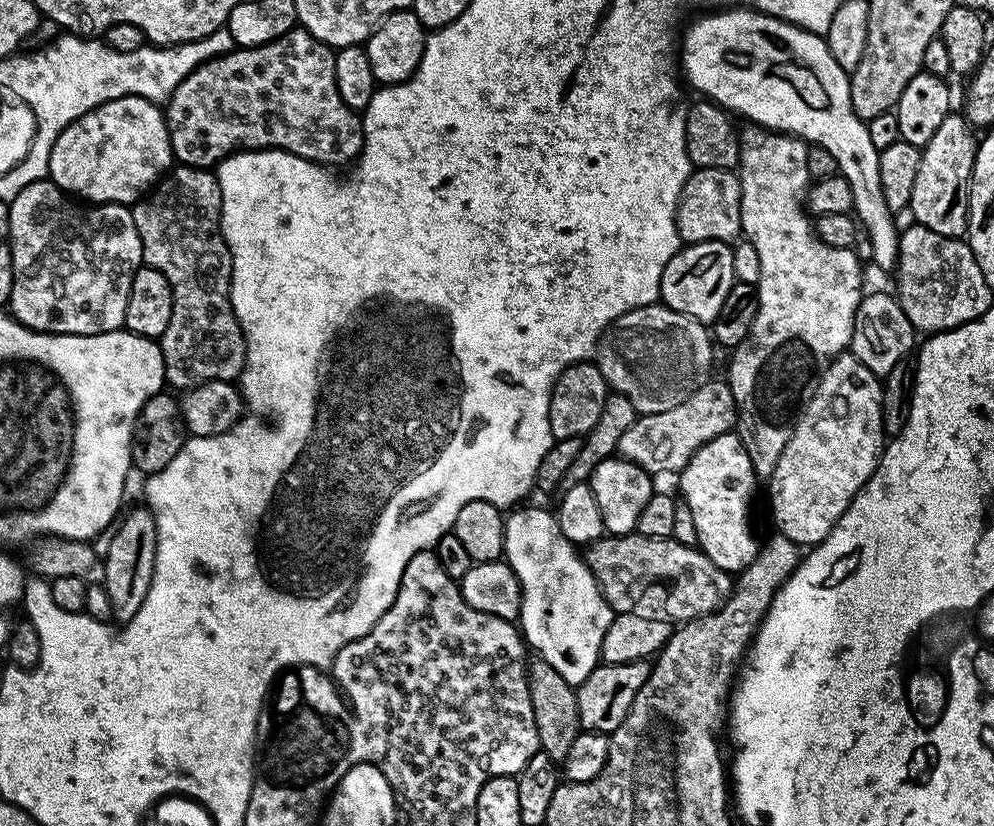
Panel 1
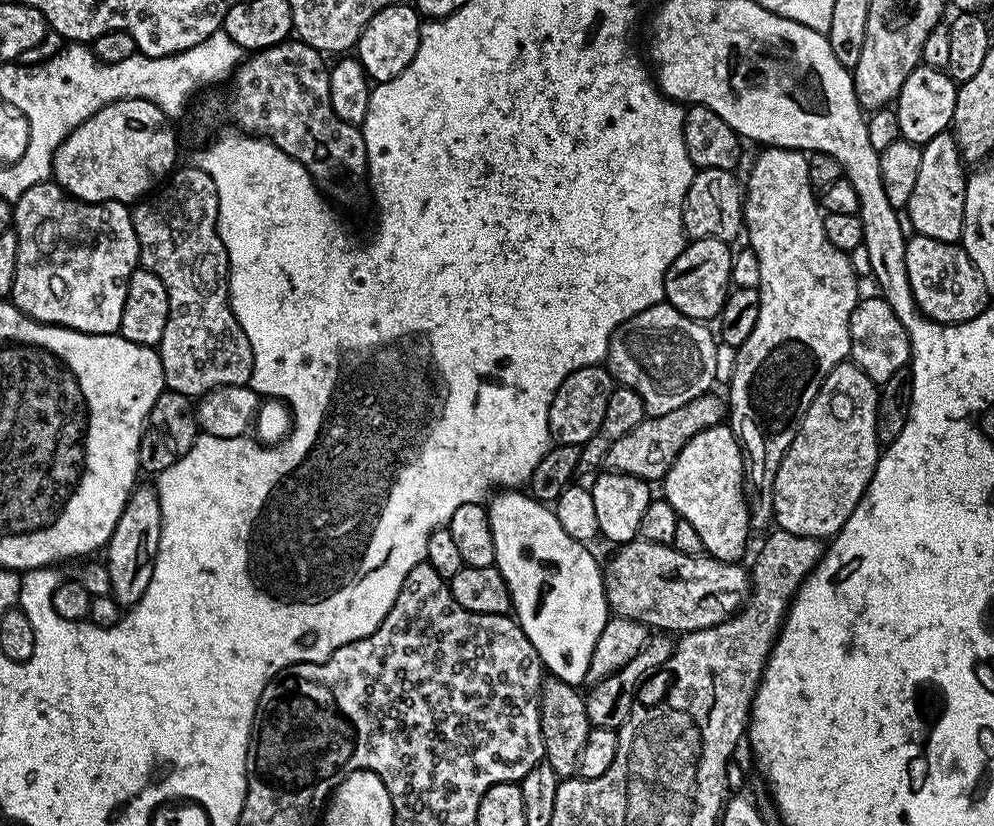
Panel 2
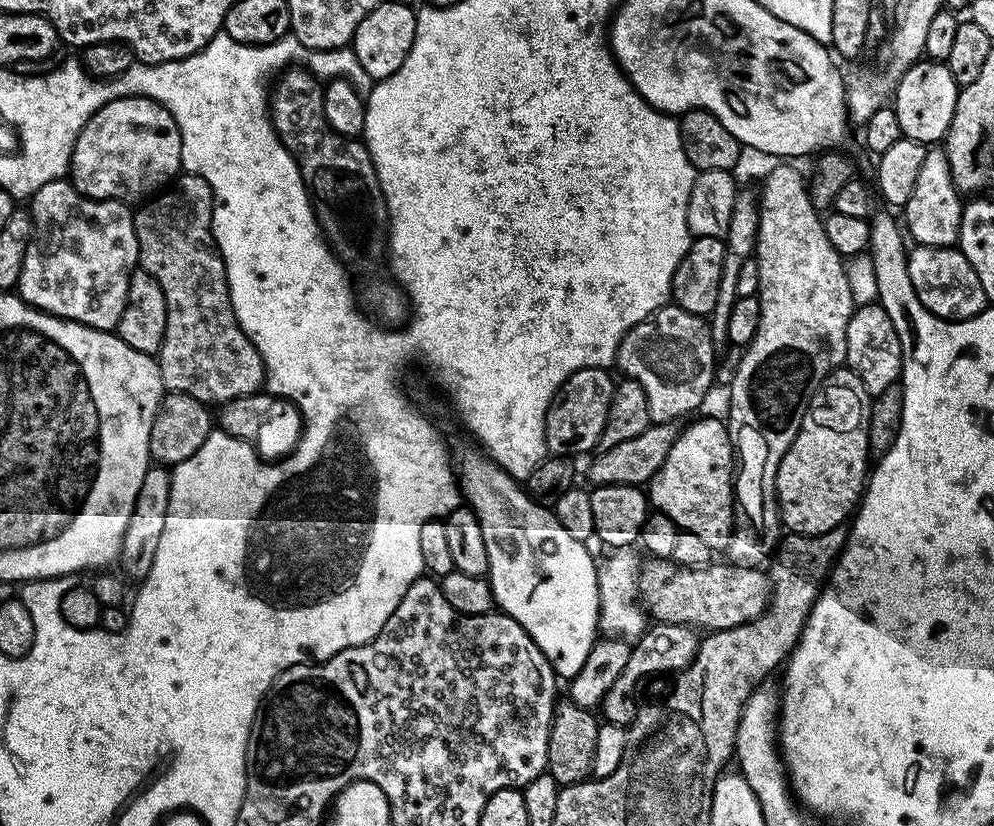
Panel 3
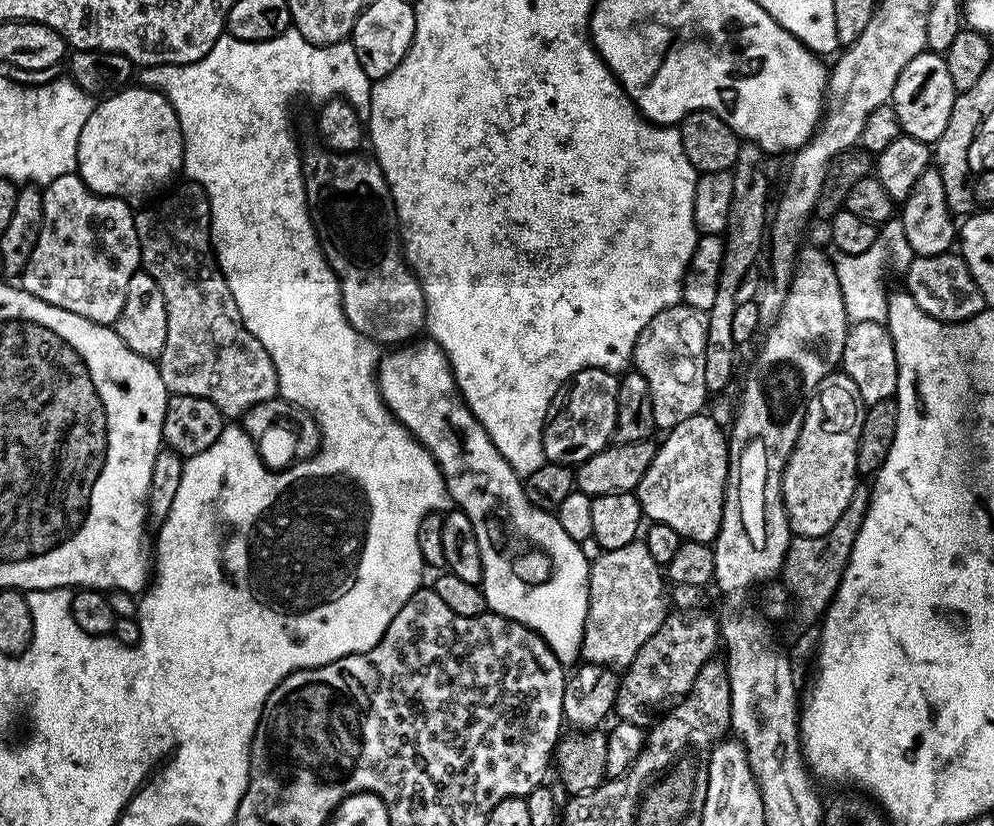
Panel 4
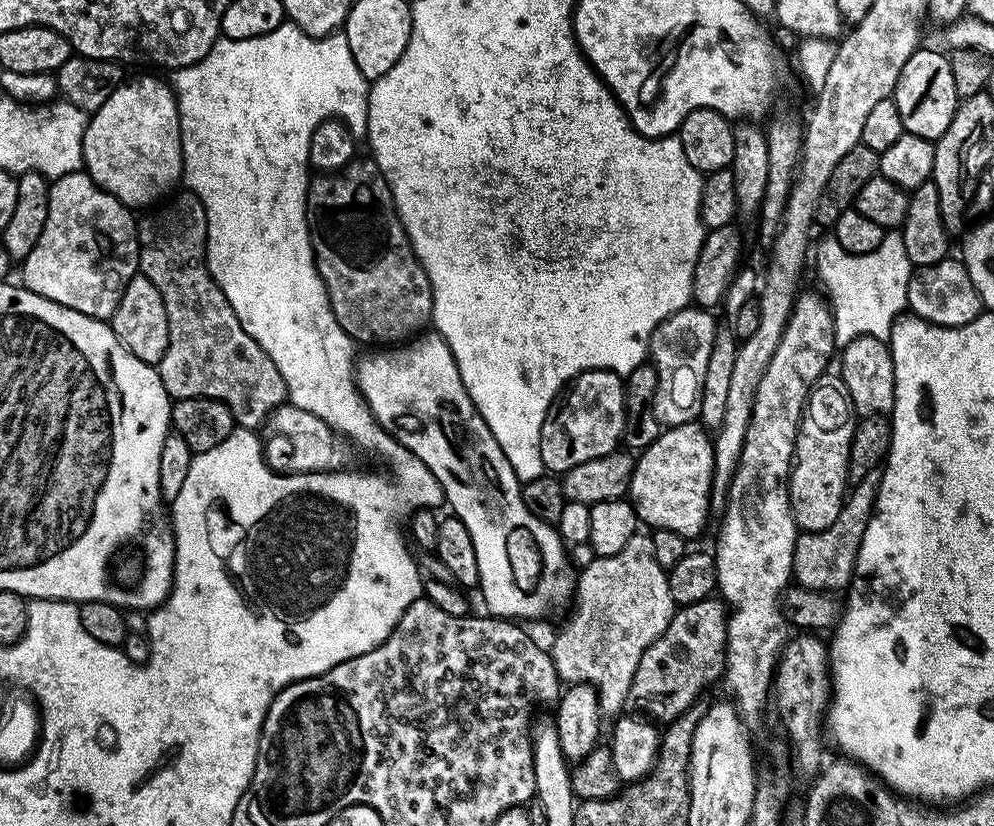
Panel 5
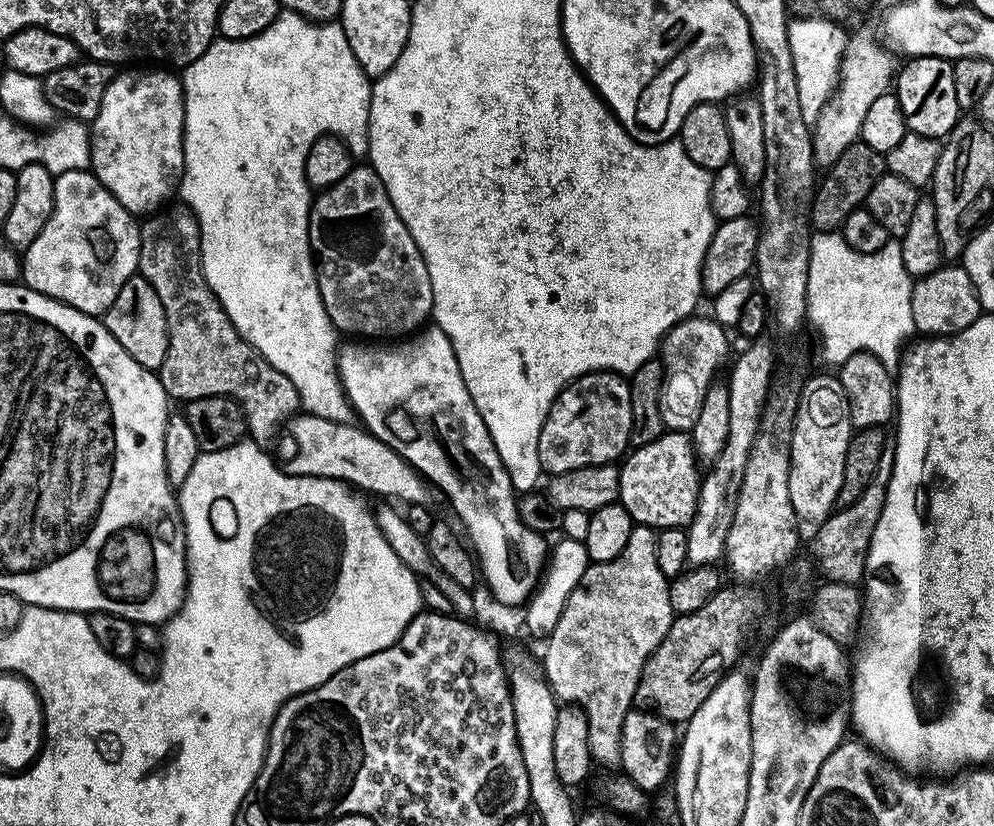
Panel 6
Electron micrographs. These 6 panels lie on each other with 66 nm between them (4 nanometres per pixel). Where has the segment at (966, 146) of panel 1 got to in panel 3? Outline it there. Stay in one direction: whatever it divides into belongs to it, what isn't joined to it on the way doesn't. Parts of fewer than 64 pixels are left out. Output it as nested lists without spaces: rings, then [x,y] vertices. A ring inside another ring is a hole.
[[[929,147],[926,162],[922,162],[922,170],[918,174],[918,183],[914,186],[914,194],[910,194],[910,202],[906,202],[902,209],[902,224],[907,235],[911,239],[913,236],[913,241],[922,246],[953,247],[960,239],[960,223],[966,215],[966,208],[960,205],[960,200],[962,194],[954,186],[950,162],[943,147]]]

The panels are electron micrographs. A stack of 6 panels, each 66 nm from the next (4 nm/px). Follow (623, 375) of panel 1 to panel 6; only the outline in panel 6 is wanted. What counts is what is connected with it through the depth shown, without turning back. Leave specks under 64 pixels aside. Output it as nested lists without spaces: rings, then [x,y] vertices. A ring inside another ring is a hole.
[[[693,314],[687,320],[679,320],[664,335],[664,385],[660,395],[660,409],[665,429],[674,432],[688,432],[694,426],[698,410],[702,410],[707,390],[717,379],[716,371],[723,366],[724,359],[725,364],[729,359],[725,325],[719,324],[716,319],[707,315],[700,315]]]

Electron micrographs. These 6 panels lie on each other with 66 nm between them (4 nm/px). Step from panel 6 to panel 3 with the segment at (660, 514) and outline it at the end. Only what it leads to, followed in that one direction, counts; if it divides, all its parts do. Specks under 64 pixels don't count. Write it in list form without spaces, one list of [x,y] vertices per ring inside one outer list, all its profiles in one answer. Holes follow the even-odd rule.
[[[723,419],[696,420],[689,428],[681,427],[666,462],[648,481],[646,495],[655,511],[666,514],[683,531],[698,534],[714,550],[727,549],[734,527],[734,449],[727,423]]]

